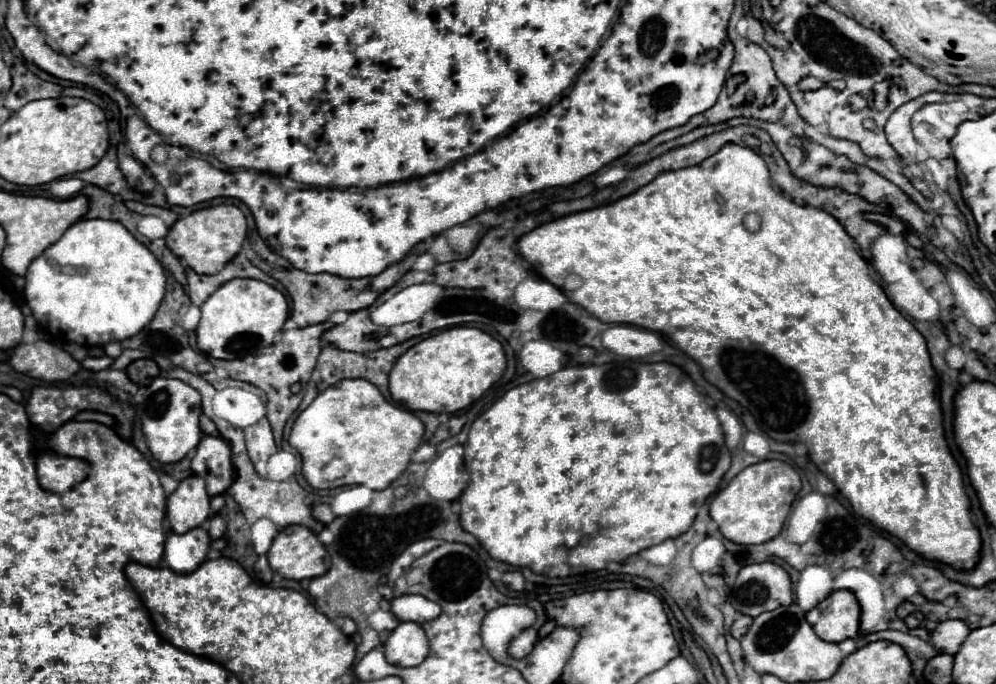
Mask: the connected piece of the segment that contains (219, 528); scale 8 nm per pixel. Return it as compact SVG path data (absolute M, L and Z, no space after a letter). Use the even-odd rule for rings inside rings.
M213 513L209 519L209 535L211 539L219 539L225 533L225 519L219 513Z

